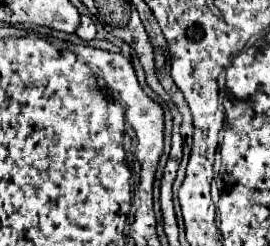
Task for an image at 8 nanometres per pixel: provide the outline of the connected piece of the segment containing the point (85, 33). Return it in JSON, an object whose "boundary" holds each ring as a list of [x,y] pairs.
{"boundary":[[[81,16],[81,24],[77,26],[75,34],[81,38],[81,40],[93,40],[95,38],[95,24],[89,16]]]}

